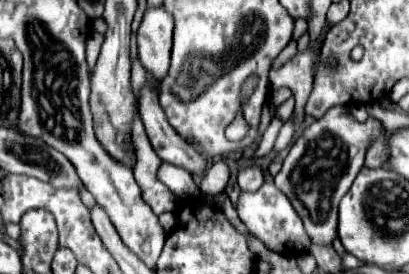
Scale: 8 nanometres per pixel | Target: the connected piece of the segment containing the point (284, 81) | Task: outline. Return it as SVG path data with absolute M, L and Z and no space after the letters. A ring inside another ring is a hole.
M308 48L306 52L296 54L280 70L270 70L272 88L288 86L296 98L296 110L294 110L296 126L300 126L304 120L304 102L312 92L312 64L314 64L314 54Z

